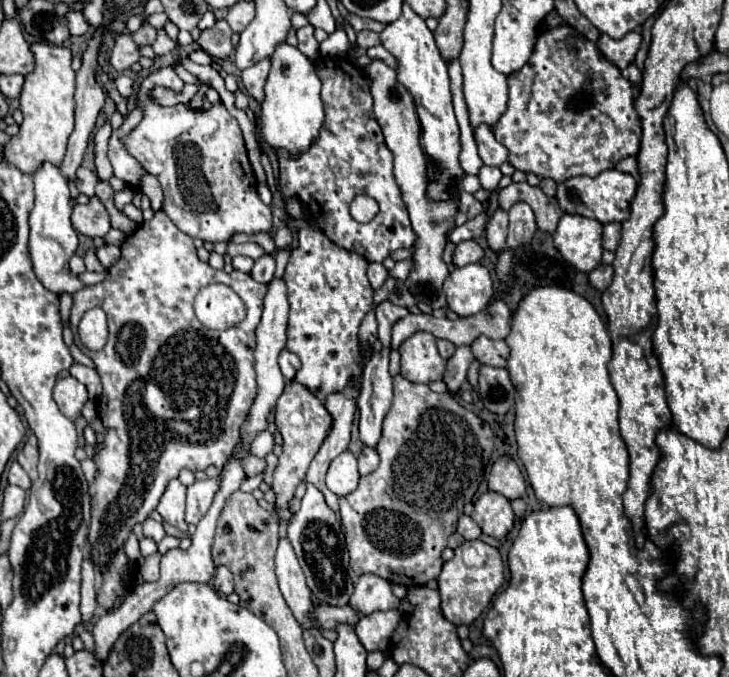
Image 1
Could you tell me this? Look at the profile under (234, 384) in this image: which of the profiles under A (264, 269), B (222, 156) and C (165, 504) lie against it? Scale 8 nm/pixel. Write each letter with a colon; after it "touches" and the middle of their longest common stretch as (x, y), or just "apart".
A: touches (257, 280)
B: touches (175, 224)
C: touches (163, 492)

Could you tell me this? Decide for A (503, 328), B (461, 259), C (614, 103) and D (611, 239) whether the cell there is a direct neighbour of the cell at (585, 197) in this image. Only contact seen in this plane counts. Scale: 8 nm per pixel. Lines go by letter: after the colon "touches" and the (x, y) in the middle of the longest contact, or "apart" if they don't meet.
A: apart
B: apart
C: touches (586, 175)
D: touches (612, 222)

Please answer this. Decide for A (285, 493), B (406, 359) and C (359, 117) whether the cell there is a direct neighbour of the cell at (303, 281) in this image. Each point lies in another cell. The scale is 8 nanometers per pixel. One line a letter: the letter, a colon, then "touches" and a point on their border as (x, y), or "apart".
A: touches (308, 389)
B: apart
C: touches (341, 246)

